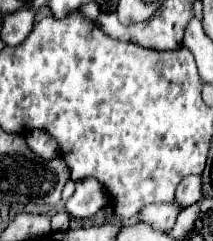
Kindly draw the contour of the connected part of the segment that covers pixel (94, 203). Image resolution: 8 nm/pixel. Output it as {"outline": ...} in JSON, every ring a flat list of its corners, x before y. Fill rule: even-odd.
{"outline":[[86,178,76,183,74,194,66,202,66,211,72,217,86,219,102,211,104,207,110,205,110,195,108,189,94,178]]}

